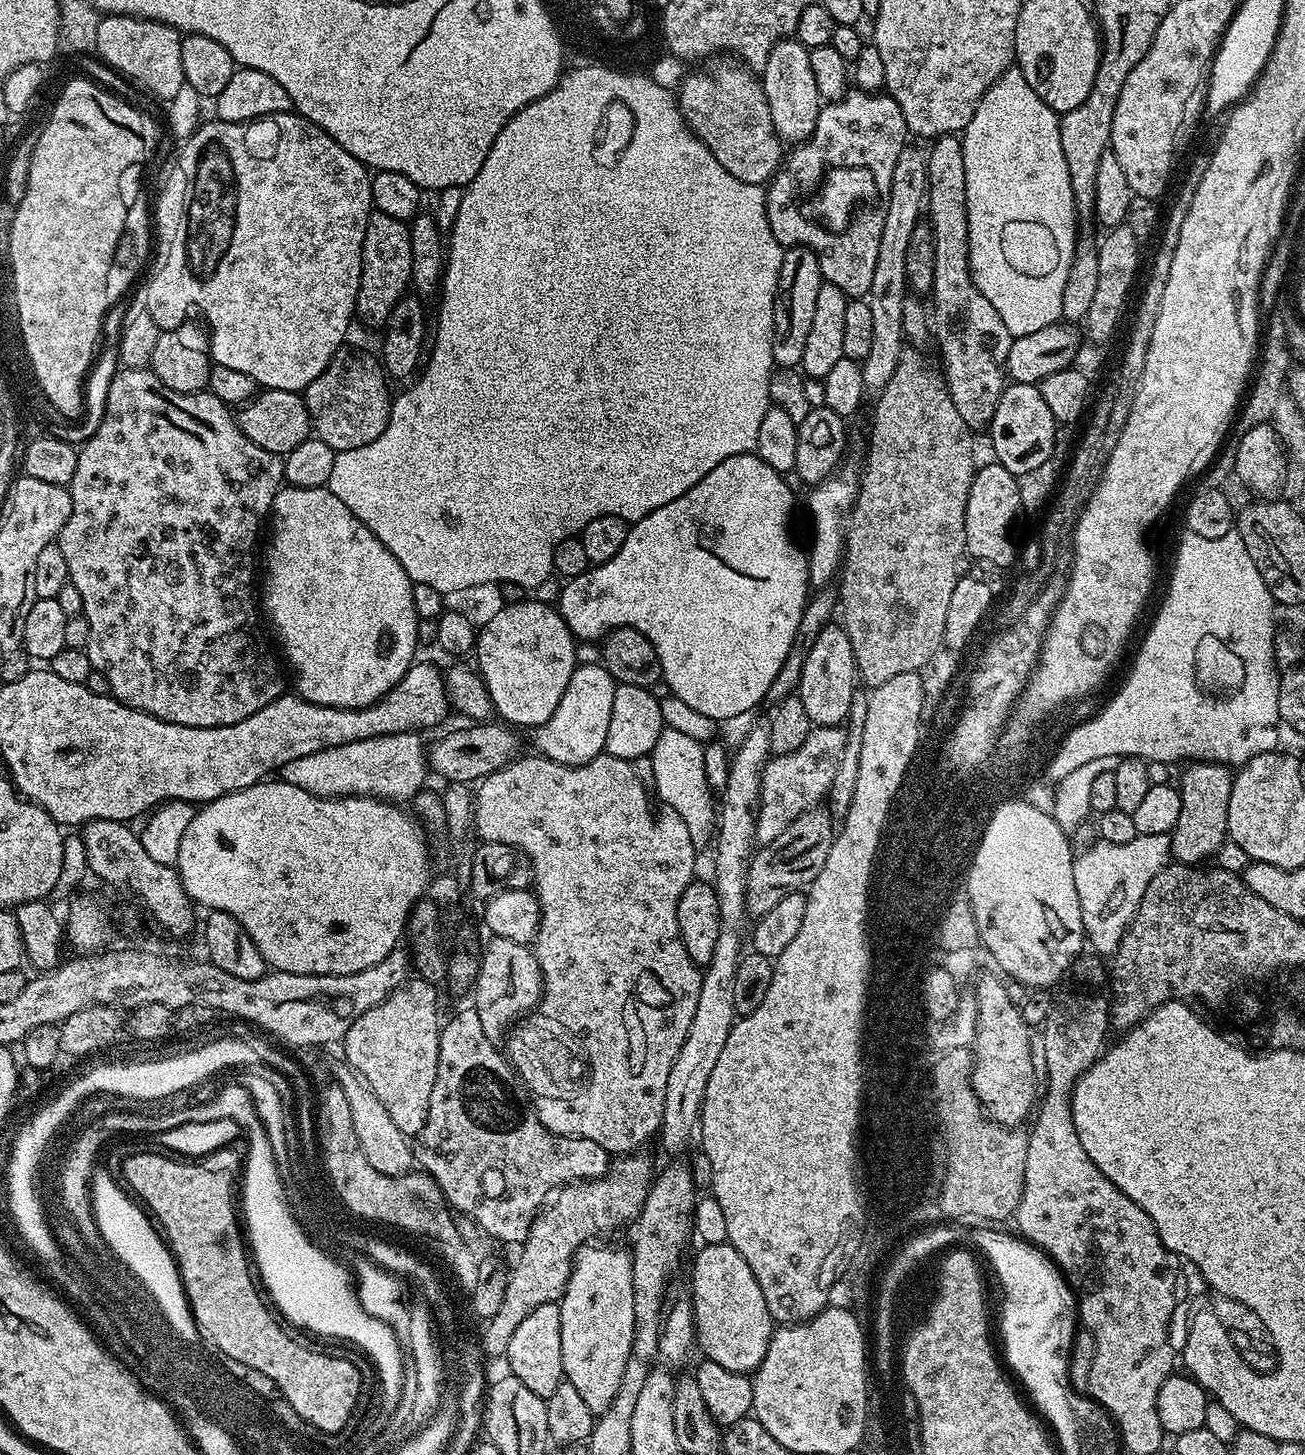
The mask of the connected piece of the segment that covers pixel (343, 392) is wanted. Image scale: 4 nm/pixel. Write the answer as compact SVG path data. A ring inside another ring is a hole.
M341 346L332 361L310 382L302 395L306 410L312 419L315 439L326 442L336 452L366 446L386 430L393 397L388 396L389 377L379 355L370 353L364 346Z

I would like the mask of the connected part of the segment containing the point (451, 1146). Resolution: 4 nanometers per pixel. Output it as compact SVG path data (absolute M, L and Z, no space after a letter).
M468 1006L461 1012L456 1012L452 1017L447 1017L446 1023L440 1029L440 1049L438 1050L438 1074L434 1078L434 1090L430 1090L430 1110L426 1114L424 1129L416 1133L414 1137L414 1159L417 1165L430 1172L435 1178L436 1185L442 1190L446 1200L455 1202L460 1211L461 1217L473 1220L482 1231L493 1236L496 1240L501 1240L504 1244L523 1245L524 1239L528 1236L530 1226L534 1222L536 1213L544 1207L546 1201L555 1193L556 1189L563 1188L565 1184L575 1184L578 1180L593 1180L608 1172L610 1154L598 1142L584 1140L582 1137L559 1136L551 1133L546 1126L542 1126L537 1113L533 1111L529 1104L530 1096L520 1077L508 1063L507 1055L497 1045L486 1038L482 1031L482 1022L478 1018L475 1007Z

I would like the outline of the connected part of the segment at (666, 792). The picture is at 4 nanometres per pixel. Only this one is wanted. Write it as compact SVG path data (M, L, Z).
M665 727L651 752L654 768L654 792L659 803L670 806L682 818L690 833L690 842L698 850L711 845L718 828L718 804L712 788L706 782L704 744L678 730Z

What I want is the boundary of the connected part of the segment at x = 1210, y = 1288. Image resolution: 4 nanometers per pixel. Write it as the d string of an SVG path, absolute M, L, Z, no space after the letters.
M1203 1282L1202 1290L1204 1293L1201 1294L1200 1301L1190 1310L1191 1315L1197 1317L1212 1314L1212 1320L1216 1320L1216 1324L1220 1324L1220 1328L1224 1328L1224 1336L1228 1336L1228 1348L1232 1348L1236 1360L1240 1360L1240 1364L1244 1364L1244 1368L1248 1368L1248 1372L1252 1372L1252 1376L1256 1376L1256 1380L1272 1380L1272 1376L1277 1376L1280 1368L1284 1368L1284 1352L1280 1352L1280 1344L1276 1344L1276 1336L1273 1334L1272 1328L1268 1328L1268 1320L1264 1320L1264 1316L1260 1316L1258 1306L1254 1302L1240 1300L1240 1296L1232 1296L1232 1292L1223 1292L1211 1282Z

